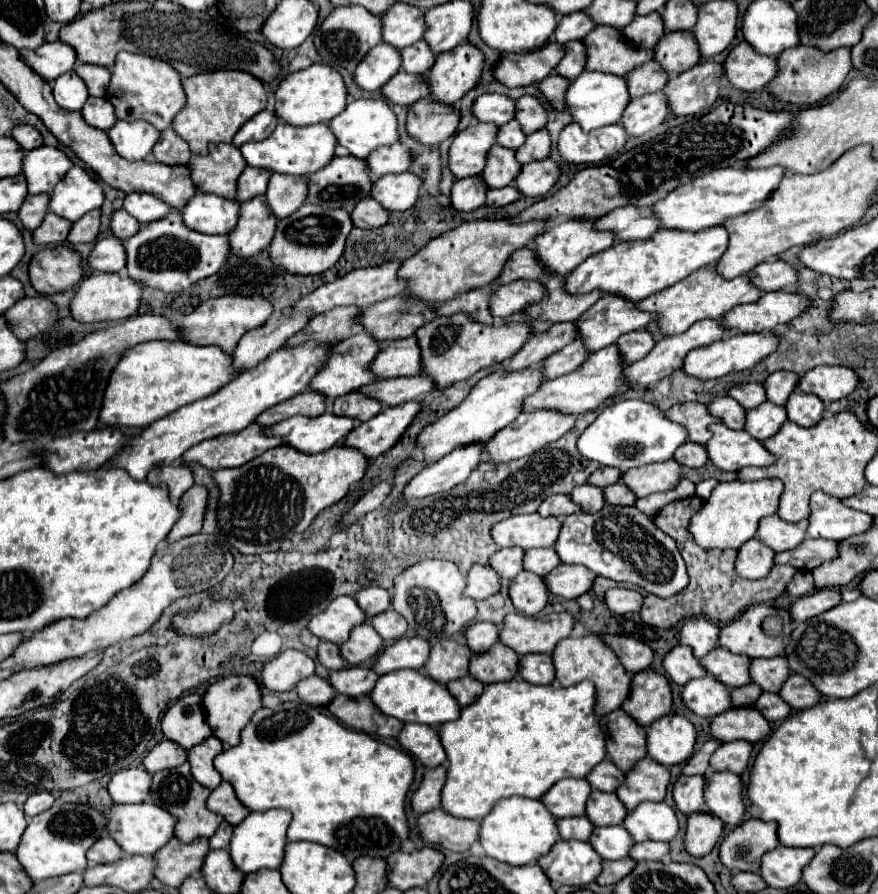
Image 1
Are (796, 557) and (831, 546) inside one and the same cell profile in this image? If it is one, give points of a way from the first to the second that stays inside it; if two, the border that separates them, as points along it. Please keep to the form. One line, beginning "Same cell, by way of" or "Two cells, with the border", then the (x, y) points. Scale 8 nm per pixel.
Same cell, by way of (813, 554)

